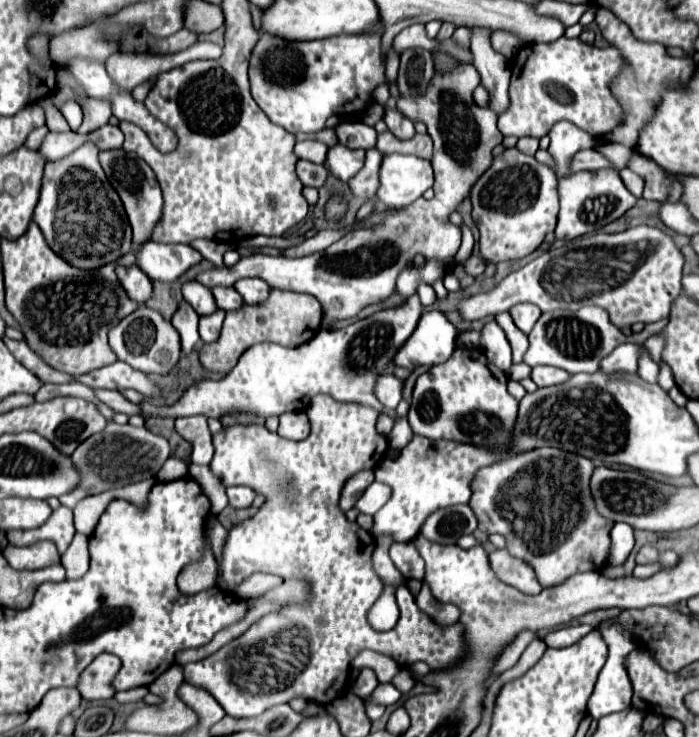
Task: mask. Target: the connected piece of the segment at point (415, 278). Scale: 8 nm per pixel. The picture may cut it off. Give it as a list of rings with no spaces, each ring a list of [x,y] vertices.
[[[410,268],[410,270],[400,272],[400,278],[398,278],[398,292],[400,292],[402,298],[412,296],[412,294],[416,292],[418,284],[420,284],[420,274],[418,274],[416,270]]]

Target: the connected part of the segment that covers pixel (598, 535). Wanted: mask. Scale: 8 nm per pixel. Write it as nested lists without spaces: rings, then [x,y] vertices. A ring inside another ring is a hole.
[[[536,448],[478,470],[472,480],[474,500],[468,504],[478,520],[478,528],[486,534],[502,534],[506,538],[506,550],[512,552],[512,556],[526,560],[526,564],[534,568],[542,588],[550,588],[562,584],[576,572],[588,572],[592,568],[602,570],[604,560],[608,560],[610,530],[614,522],[604,520],[604,516],[596,512],[590,492],[592,472],[594,464],[584,456],[564,452],[560,448]]]

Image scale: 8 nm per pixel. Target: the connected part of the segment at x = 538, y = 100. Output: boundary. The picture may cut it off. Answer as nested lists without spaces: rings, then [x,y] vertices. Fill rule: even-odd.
[[[560,37],[556,42],[534,43],[526,45],[514,56],[514,64],[510,60],[512,68],[512,80],[510,80],[510,108],[498,118],[498,130],[504,136],[534,136],[542,138],[550,132],[552,124],[560,120],[568,120],[582,128],[584,132],[602,138],[608,134],[614,126],[622,120],[622,106],[610,92],[610,80],[622,70],[624,60],[620,56],[620,50],[614,46],[608,48],[596,48],[596,46],[584,46],[580,38]]]

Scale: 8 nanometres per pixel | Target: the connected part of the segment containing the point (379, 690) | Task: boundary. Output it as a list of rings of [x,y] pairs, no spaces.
[[[378,684],[378,686],[376,686],[376,690],[372,692],[374,702],[384,704],[384,706],[398,702],[398,698],[400,698],[400,696],[402,696],[402,694],[400,694],[392,684]]]

